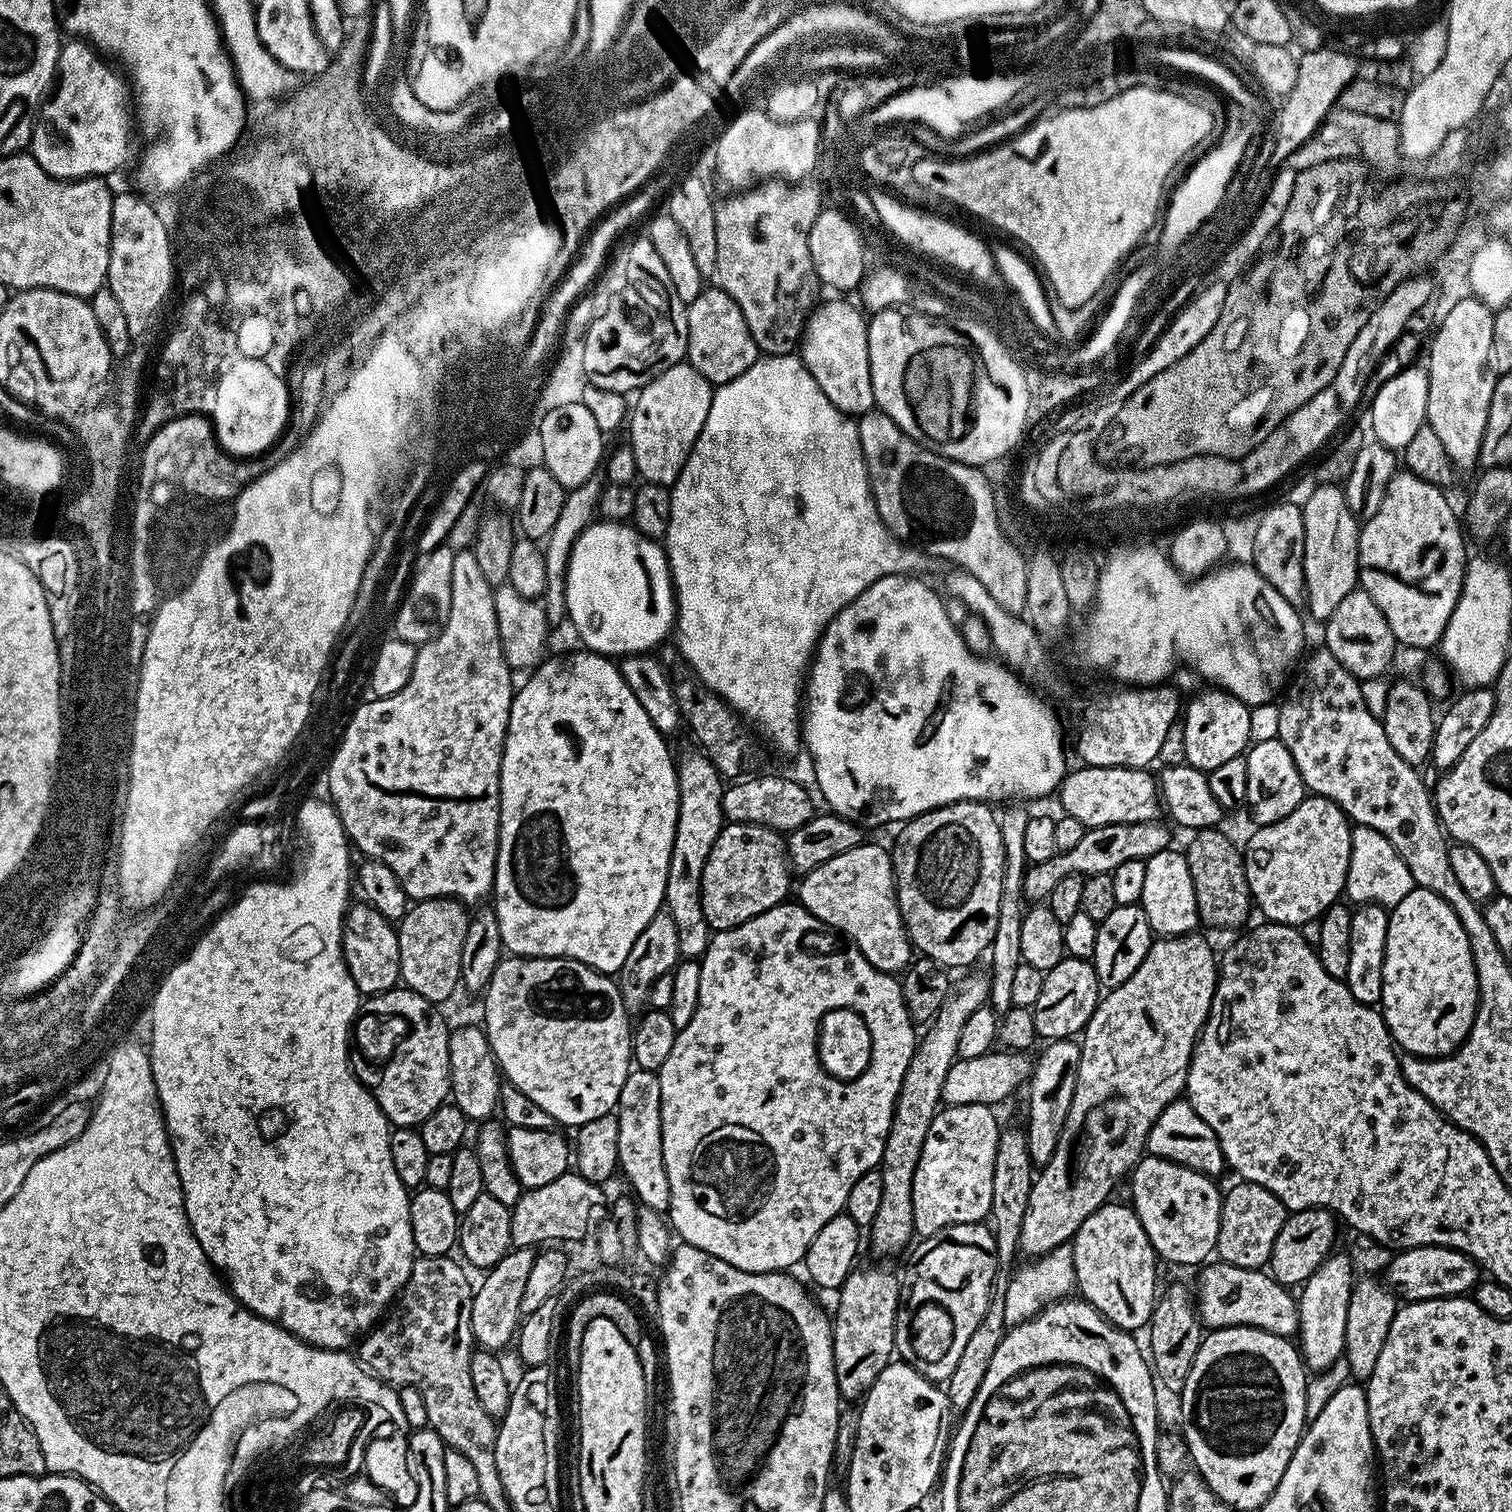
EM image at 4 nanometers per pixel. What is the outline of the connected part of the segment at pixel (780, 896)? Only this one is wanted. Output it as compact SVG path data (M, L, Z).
M725 823L710 858L706 858L706 870L702 870L702 914L706 914L709 929L733 928L785 903L789 899L788 876L788 849L781 833L766 825Z

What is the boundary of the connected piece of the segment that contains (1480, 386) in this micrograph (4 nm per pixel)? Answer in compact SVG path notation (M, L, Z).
M1471 294L1453 299L1443 313L1432 349L1428 352L1428 418L1427 424L1438 434L1446 454L1457 469L1475 465L1480 458L1482 438L1486 434L1486 418L1490 414L1490 398L1498 376L1489 368L1490 342L1494 334L1493 309Z

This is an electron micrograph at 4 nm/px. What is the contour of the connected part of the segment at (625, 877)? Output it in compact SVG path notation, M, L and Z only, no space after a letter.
M579 650L573 656L560 656L557 660L545 659L531 673L532 676L524 685L515 689L508 715L508 733L504 736L504 753L500 763L500 841L498 842L498 854L496 855L496 882L494 885L494 907L497 914L498 926L501 928L501 942L513 956L562 956L570 960L577 960L585 964L587 968L594 968L598 972L605 974L619 973L620 968L626 962L634 942L637 941L642 930L646 929L646 924L654 918L656 912L661 911L664 903L664 891L666 890L666 874L670 866L670 854L674 846L674 830L678 822L678 778L676 777L677 761L672 760L672 752L668 749L668 744L662 733L650 722L646 710L642 710L642 702L634 698L634 690L626 686L622 678L619 667L609 657L601 656L587 650Z

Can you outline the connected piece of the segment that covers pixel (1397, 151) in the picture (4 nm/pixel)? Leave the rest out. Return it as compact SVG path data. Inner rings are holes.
M1337 106L1328 113L1328 117L1321 122L1320 129L1298 149L1298 152L1299 155L1312 156L1308 158L1319 158L1320 160L1359 158L1373 173L1392 176L1399 170L1400 160L1402 161L1400 129L1397 121L1374 118L1374 114L1357 114L1355 110L1346 110Z

